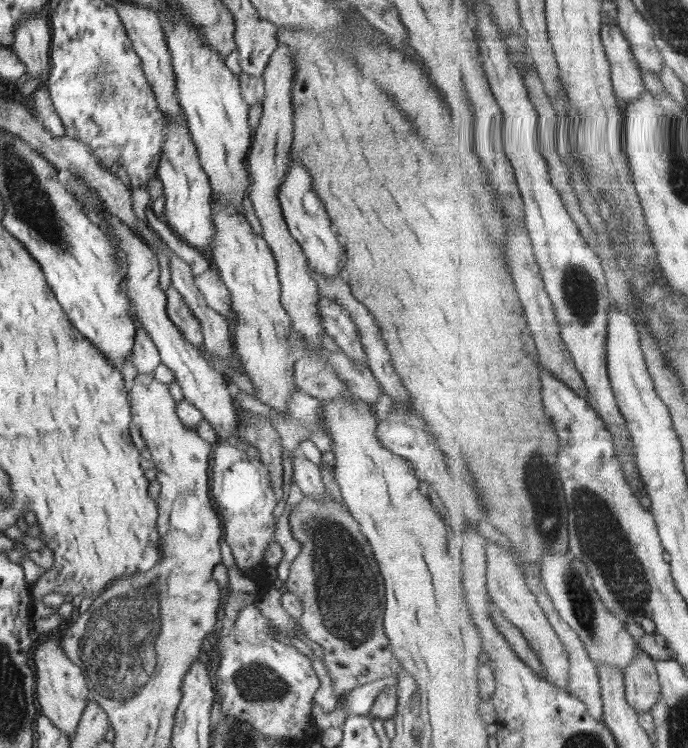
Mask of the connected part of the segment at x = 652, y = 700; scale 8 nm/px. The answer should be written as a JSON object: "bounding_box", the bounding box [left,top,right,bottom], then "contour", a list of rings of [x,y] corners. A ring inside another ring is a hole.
{"bounding_box":[625,647,663,712],"contour":[[[643,647],[625,670],[627,695],[638,712],[650,712],[661,701],[663,684],[658,661]]]}

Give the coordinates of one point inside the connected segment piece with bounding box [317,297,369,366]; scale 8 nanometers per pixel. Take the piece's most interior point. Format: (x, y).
(337, 322)

